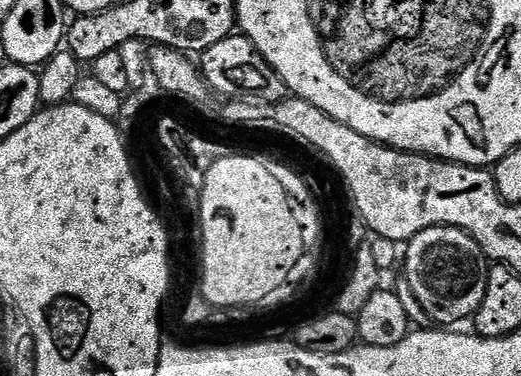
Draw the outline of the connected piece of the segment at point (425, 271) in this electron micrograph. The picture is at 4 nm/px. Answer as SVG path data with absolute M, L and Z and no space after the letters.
M429 228L416 234L405 245L404 264L405 260L405 287L416 294L435 325L454 326L457 320L469 321L484 302L492 264L462 228Z

